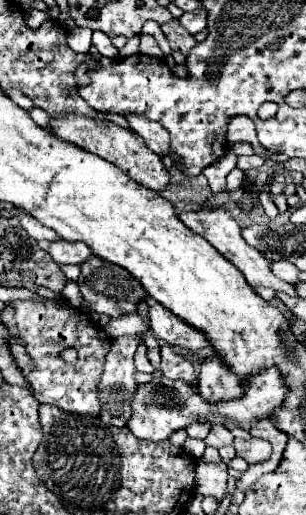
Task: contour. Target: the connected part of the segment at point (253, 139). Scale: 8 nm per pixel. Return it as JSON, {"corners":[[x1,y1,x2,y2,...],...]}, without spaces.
{"corners":[[239,115,239,117,233,117,231,121,229,121,229,129,227,129,227,141,233,145,233,143,237,143,237,141,245,141,245,143,249,143,251,147,253,147,253,151,257,153,257,155,263,155,263,157,269,157,271,161,275,161,275,163,283,163,289,160,289,157,286,155,277,155,277,153,269,153,261,143,259,143,259,139,257,139,257,133,255,133,255,125,253,125,253,121,249,119,249,117,245,117,245,115]]}

